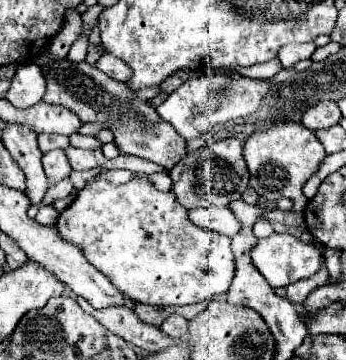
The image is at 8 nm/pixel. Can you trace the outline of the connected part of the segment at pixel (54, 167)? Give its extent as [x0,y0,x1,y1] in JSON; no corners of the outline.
[42,149,72,183]

